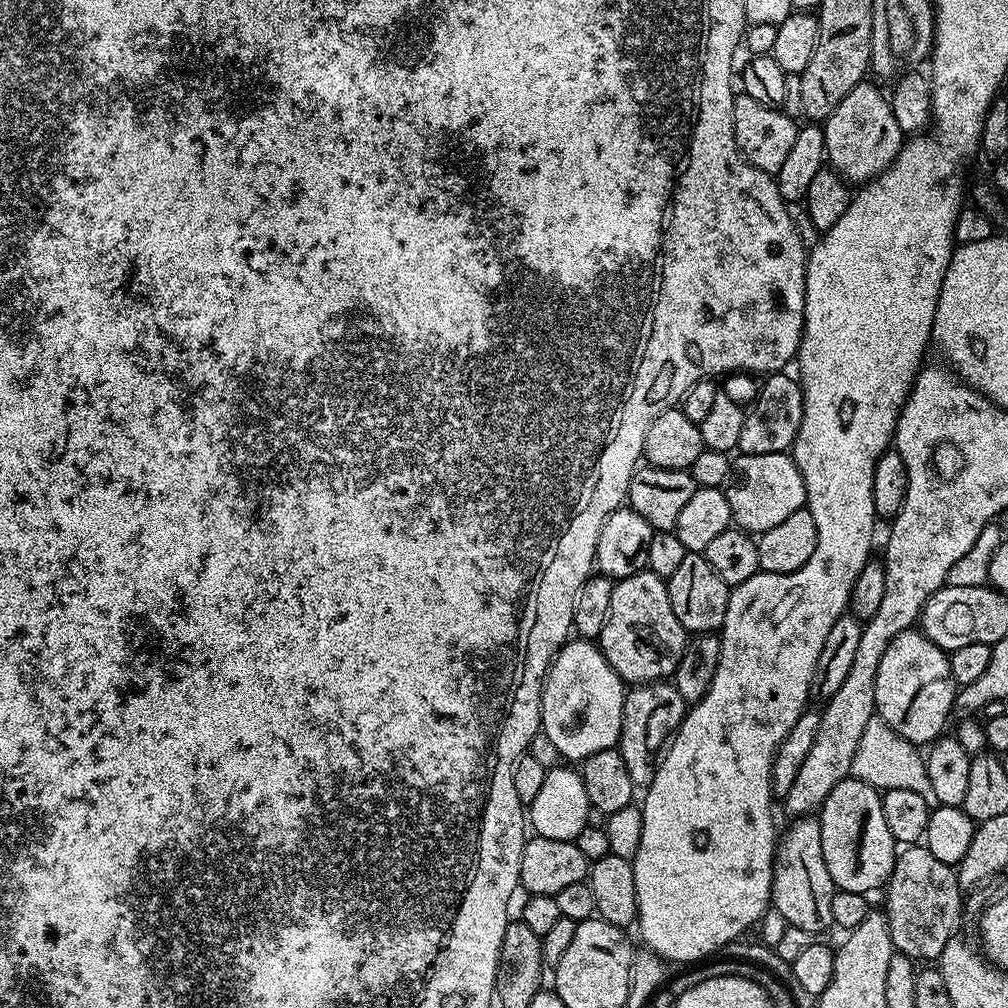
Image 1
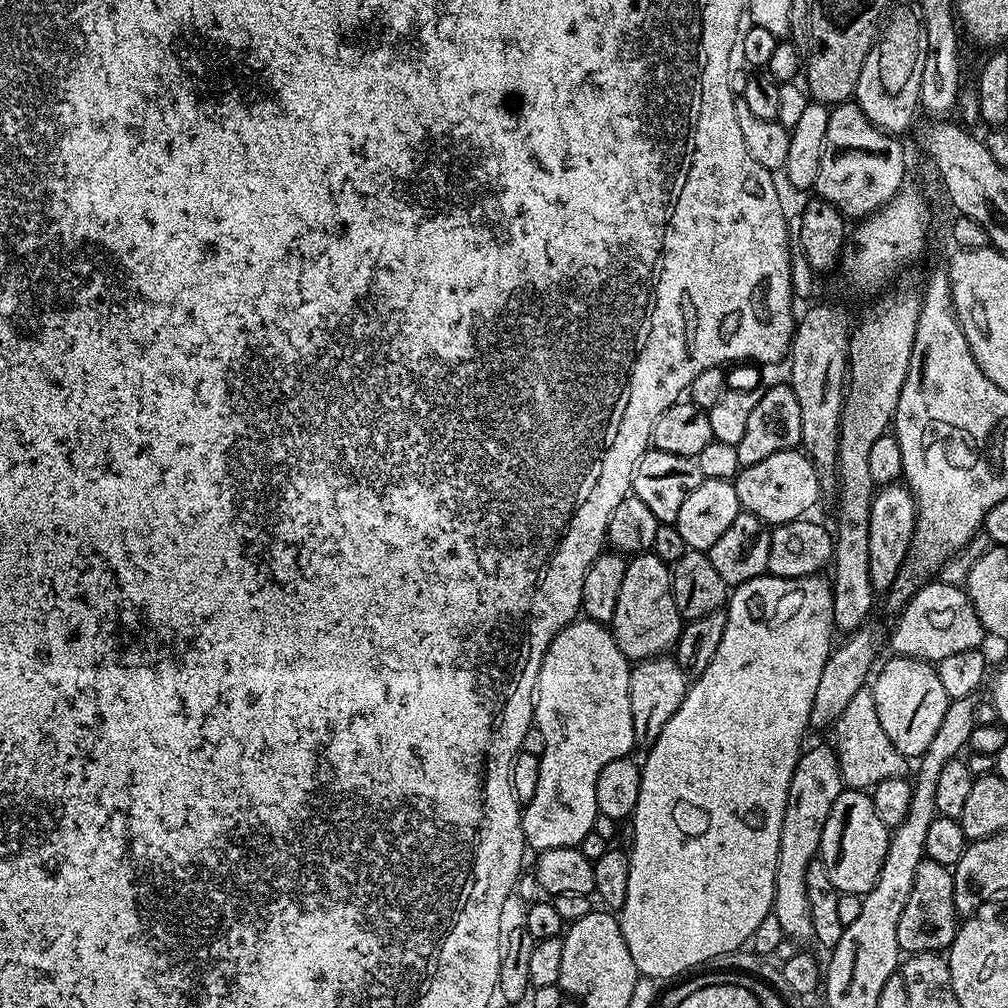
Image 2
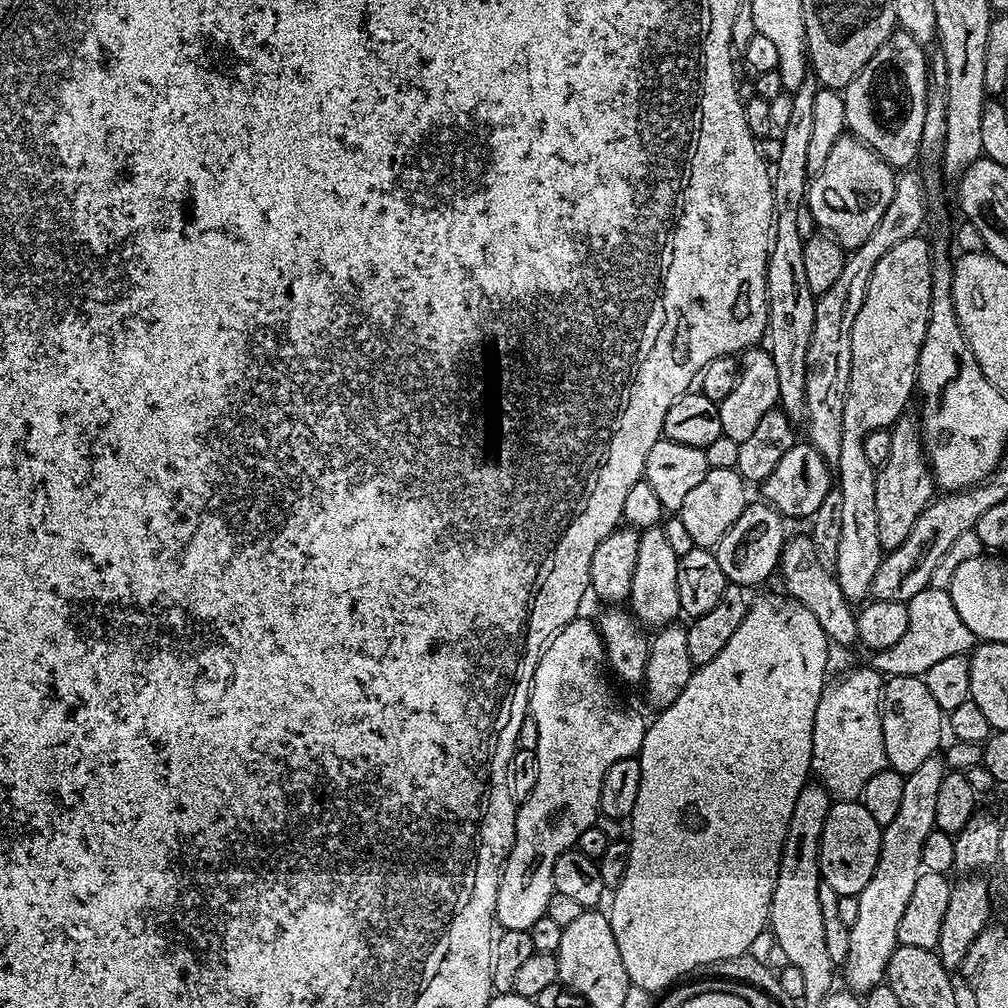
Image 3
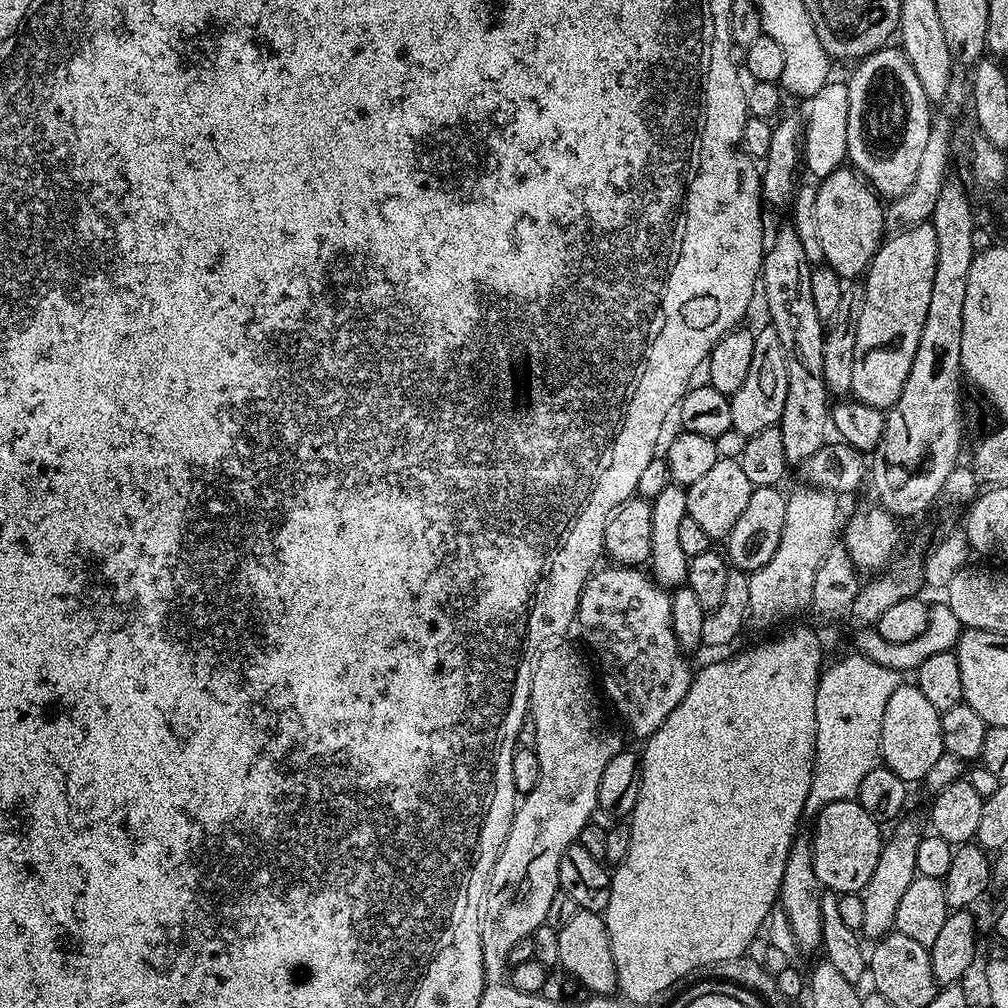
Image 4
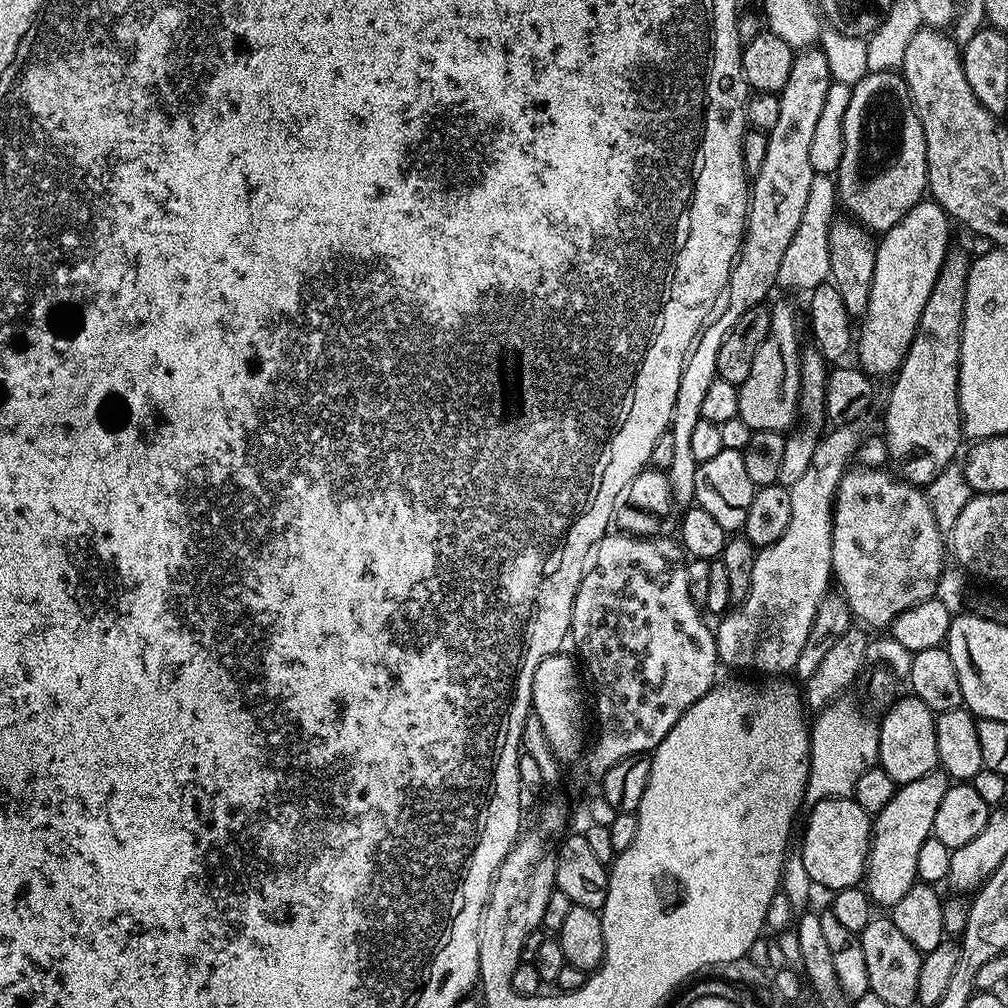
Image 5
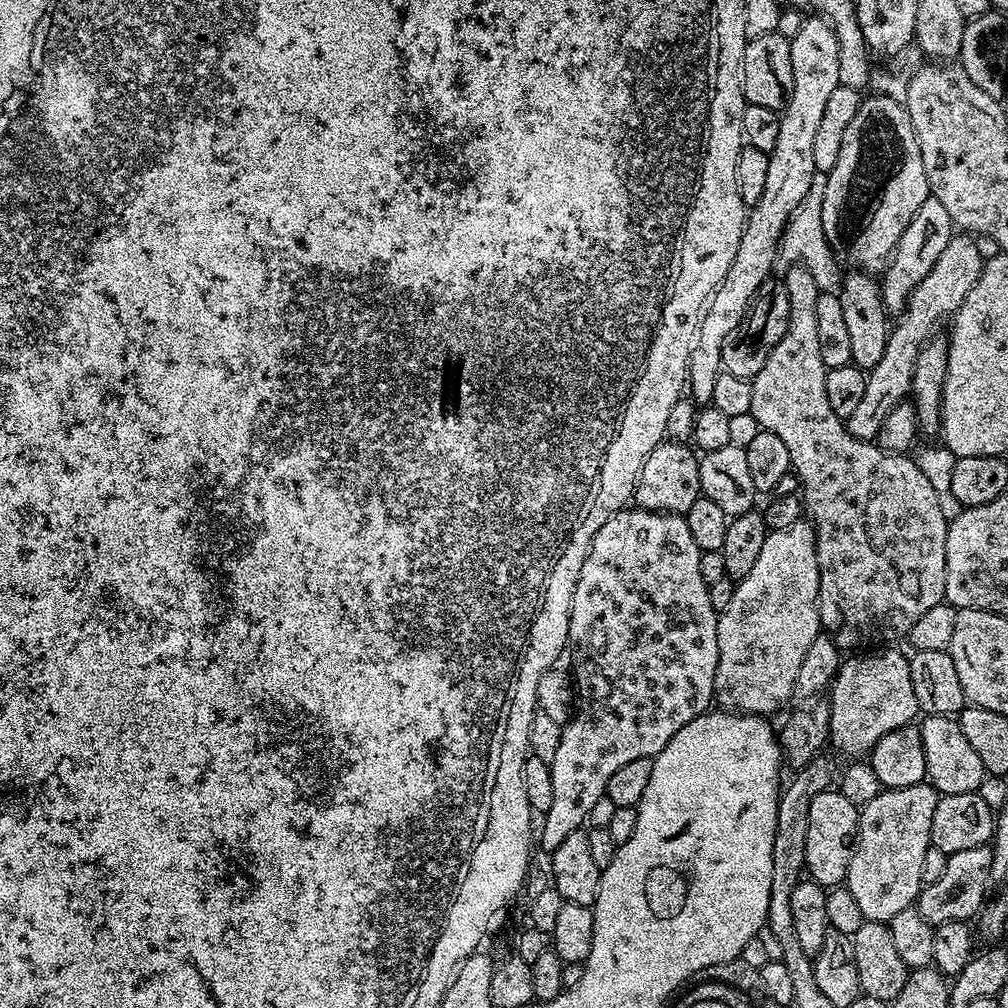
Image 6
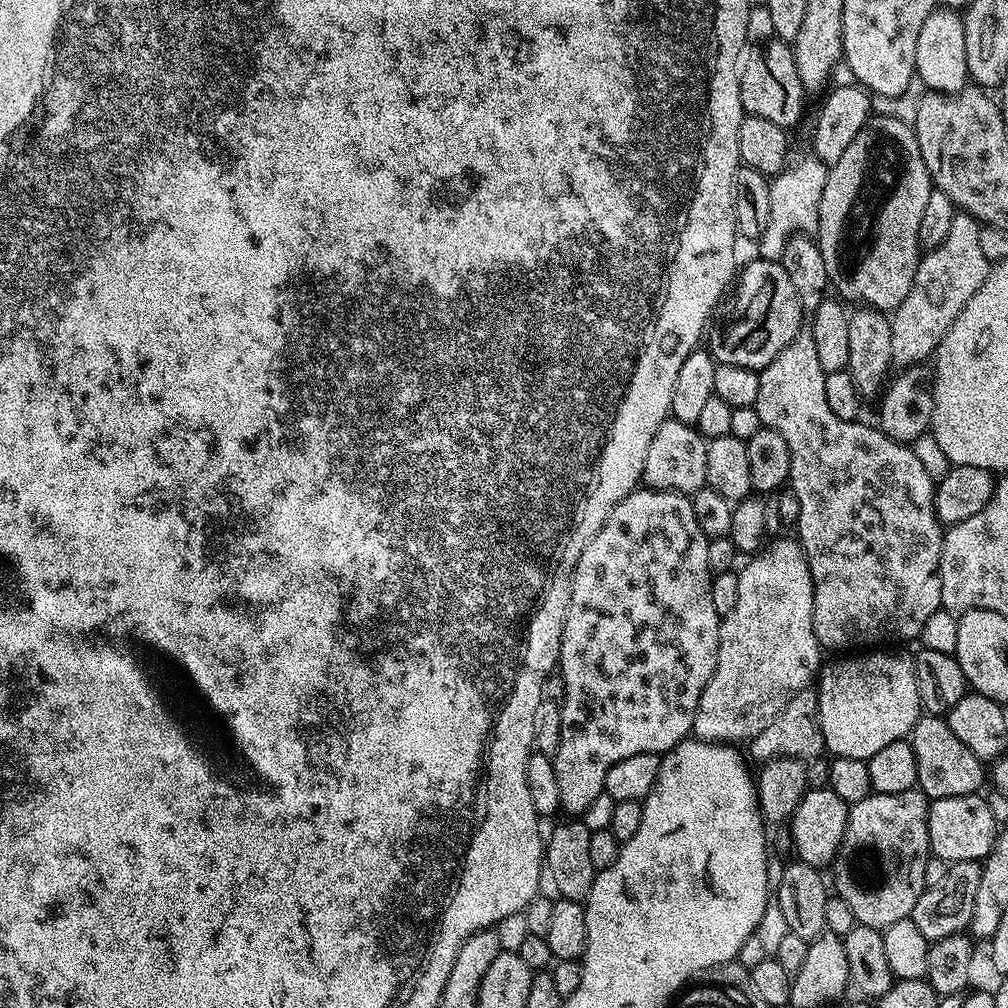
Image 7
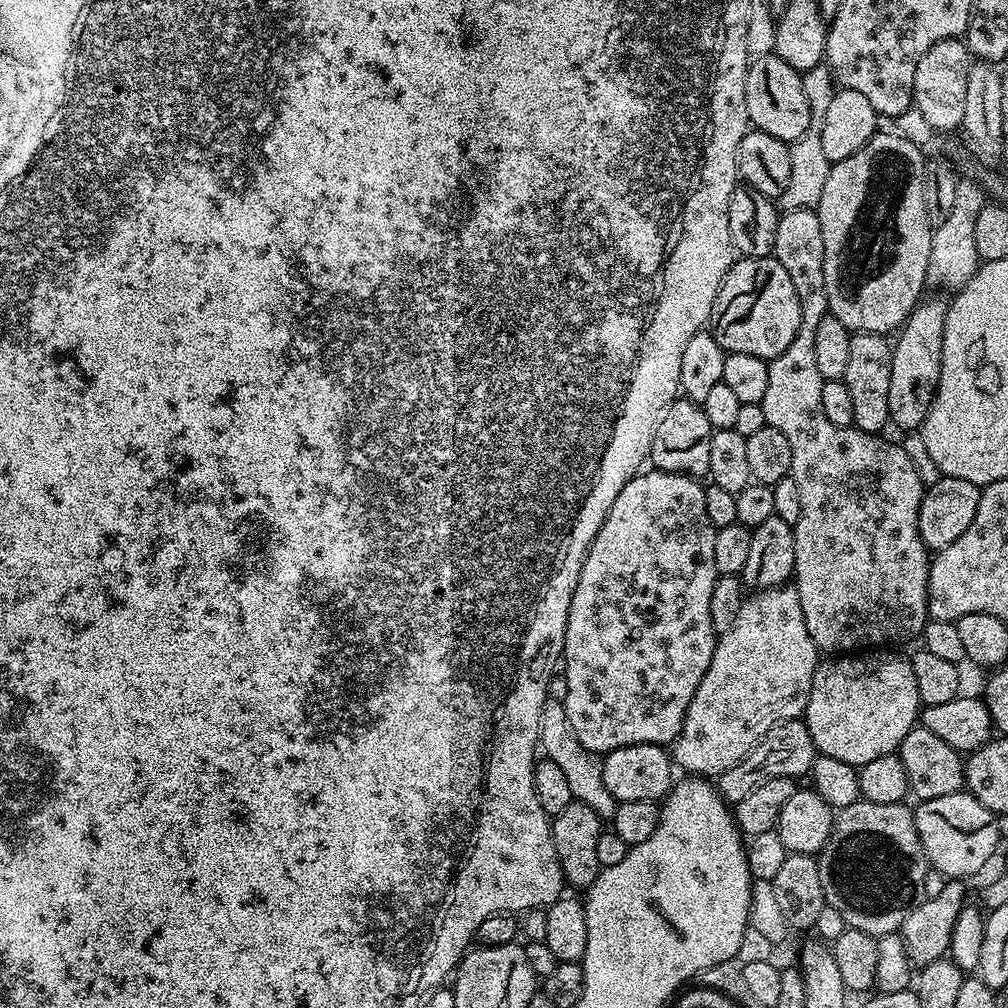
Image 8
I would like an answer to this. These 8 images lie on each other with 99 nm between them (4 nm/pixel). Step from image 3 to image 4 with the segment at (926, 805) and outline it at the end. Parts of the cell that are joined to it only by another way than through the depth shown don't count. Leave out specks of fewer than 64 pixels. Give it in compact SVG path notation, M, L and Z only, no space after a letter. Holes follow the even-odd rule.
M904 818L895 825L892 837L883 841L878 866L874 866L874 874L868 885L864 887L864 915L862 932L865 937L879 938L893 931L898 914L898 901L906 894L906 886L910 886L912 877L917 875L915 854L918 851L922 831L914 821Z

